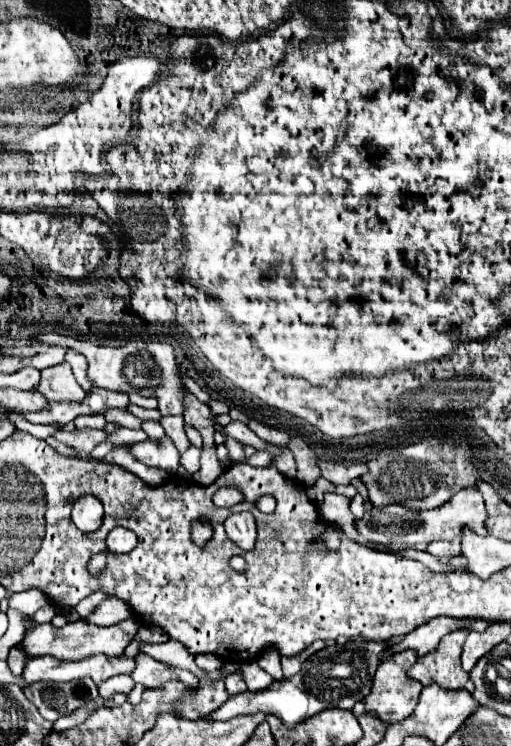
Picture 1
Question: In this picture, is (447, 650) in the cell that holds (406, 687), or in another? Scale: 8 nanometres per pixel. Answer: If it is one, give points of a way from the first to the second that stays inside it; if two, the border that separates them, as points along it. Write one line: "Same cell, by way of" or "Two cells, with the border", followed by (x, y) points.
Two cells, with the border (419, 656), (418, 661), (408, 670), (408, 676), (420, 682), (420, 684), (422, 684), (423, 687)

